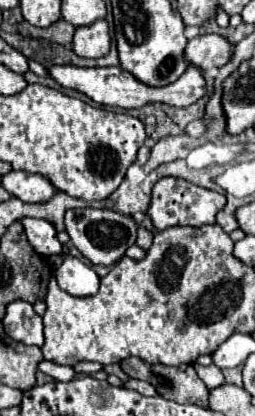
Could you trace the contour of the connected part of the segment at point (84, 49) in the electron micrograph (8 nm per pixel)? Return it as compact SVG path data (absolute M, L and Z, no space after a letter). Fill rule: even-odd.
M97 20L97 24L77 28L73 38L73 52L81 58L101 58L109 52L111 38L105 20Z

